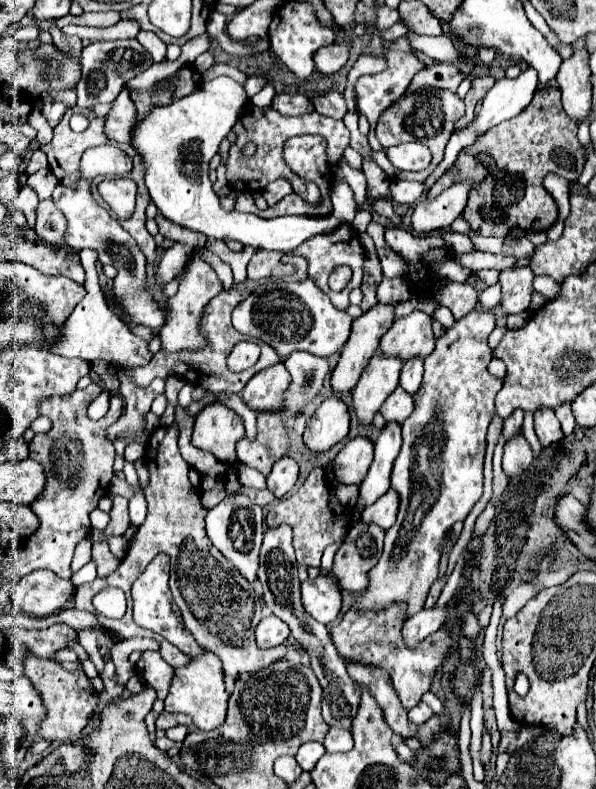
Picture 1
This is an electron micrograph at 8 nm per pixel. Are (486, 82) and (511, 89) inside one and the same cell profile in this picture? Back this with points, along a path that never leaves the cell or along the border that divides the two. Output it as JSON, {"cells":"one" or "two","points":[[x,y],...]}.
{"cells":"two","points":[[455,130],[470,124],[475,118],[479,103],[481,103],[483,97],[497,81]]}

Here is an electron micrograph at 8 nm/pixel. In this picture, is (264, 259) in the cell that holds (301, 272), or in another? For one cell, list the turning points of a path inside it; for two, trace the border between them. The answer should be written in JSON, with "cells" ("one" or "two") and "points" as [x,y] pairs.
{"cells":"two","points":[[283,254],[282,262],[286,264],[291,264],[294,267],[296,267],[296,271],[292,274],[290,278]]}

